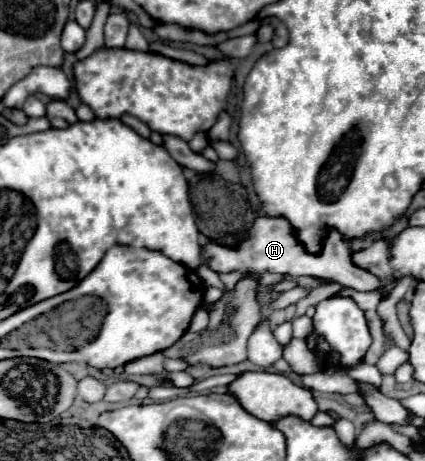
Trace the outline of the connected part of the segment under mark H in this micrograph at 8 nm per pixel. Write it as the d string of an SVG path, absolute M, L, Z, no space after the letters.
M257 217L255 225L249 231L249 237L237 249L209 243L207 249L201 253L201 257L203 257L203 263L207 263L213 271L219 271L219 273L253 271L253 273L261 275L261 273L273 271L273 273L285 273L291 277L311 275L311 277L335 281L335 283L339 283L343 287L351 287L355 291L377 291L383 285L383 281L379 281L369 271L363 271L357 265L353 265L347 255L347 247L349 247L347 239L337 229L331 227L321 241L321 251L309 253L305 249L305 245L297 239L297 231L287 219L283 219L283 217Z

